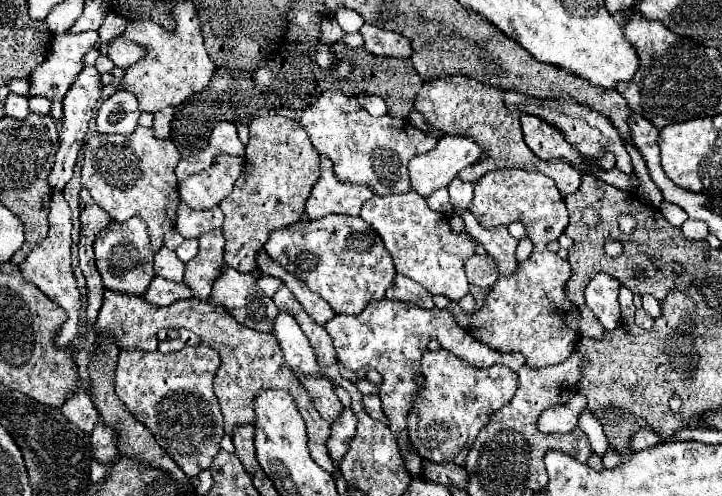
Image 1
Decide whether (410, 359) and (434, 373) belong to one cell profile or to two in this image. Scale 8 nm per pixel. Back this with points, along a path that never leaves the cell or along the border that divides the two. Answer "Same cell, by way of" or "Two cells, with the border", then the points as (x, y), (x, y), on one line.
Two cells, with the border (421, 376), (421, 360), (423, 360), (423, 354), (428, 350)

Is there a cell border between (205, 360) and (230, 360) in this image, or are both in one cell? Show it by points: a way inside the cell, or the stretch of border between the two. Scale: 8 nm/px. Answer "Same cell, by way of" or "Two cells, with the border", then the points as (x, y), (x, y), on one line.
Two cells, with the border (201, 344), (214, 348), (218, 355), (220, 355), (220, 368), (216, 371), (213, 378), (213, 388), (224, 418), (225, 435)

